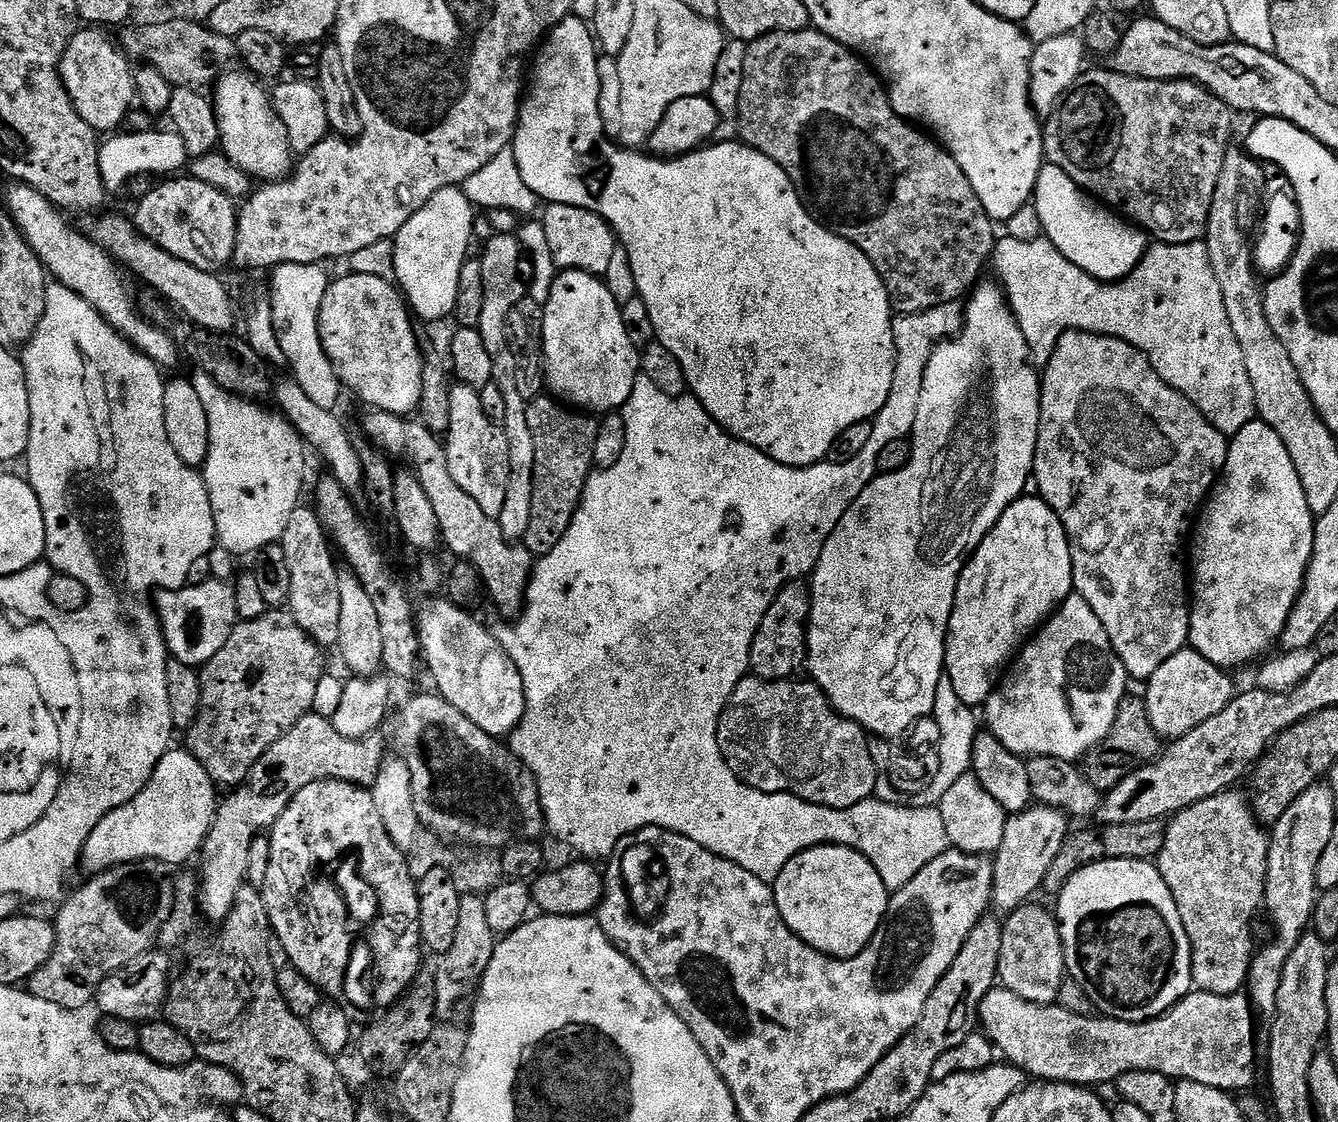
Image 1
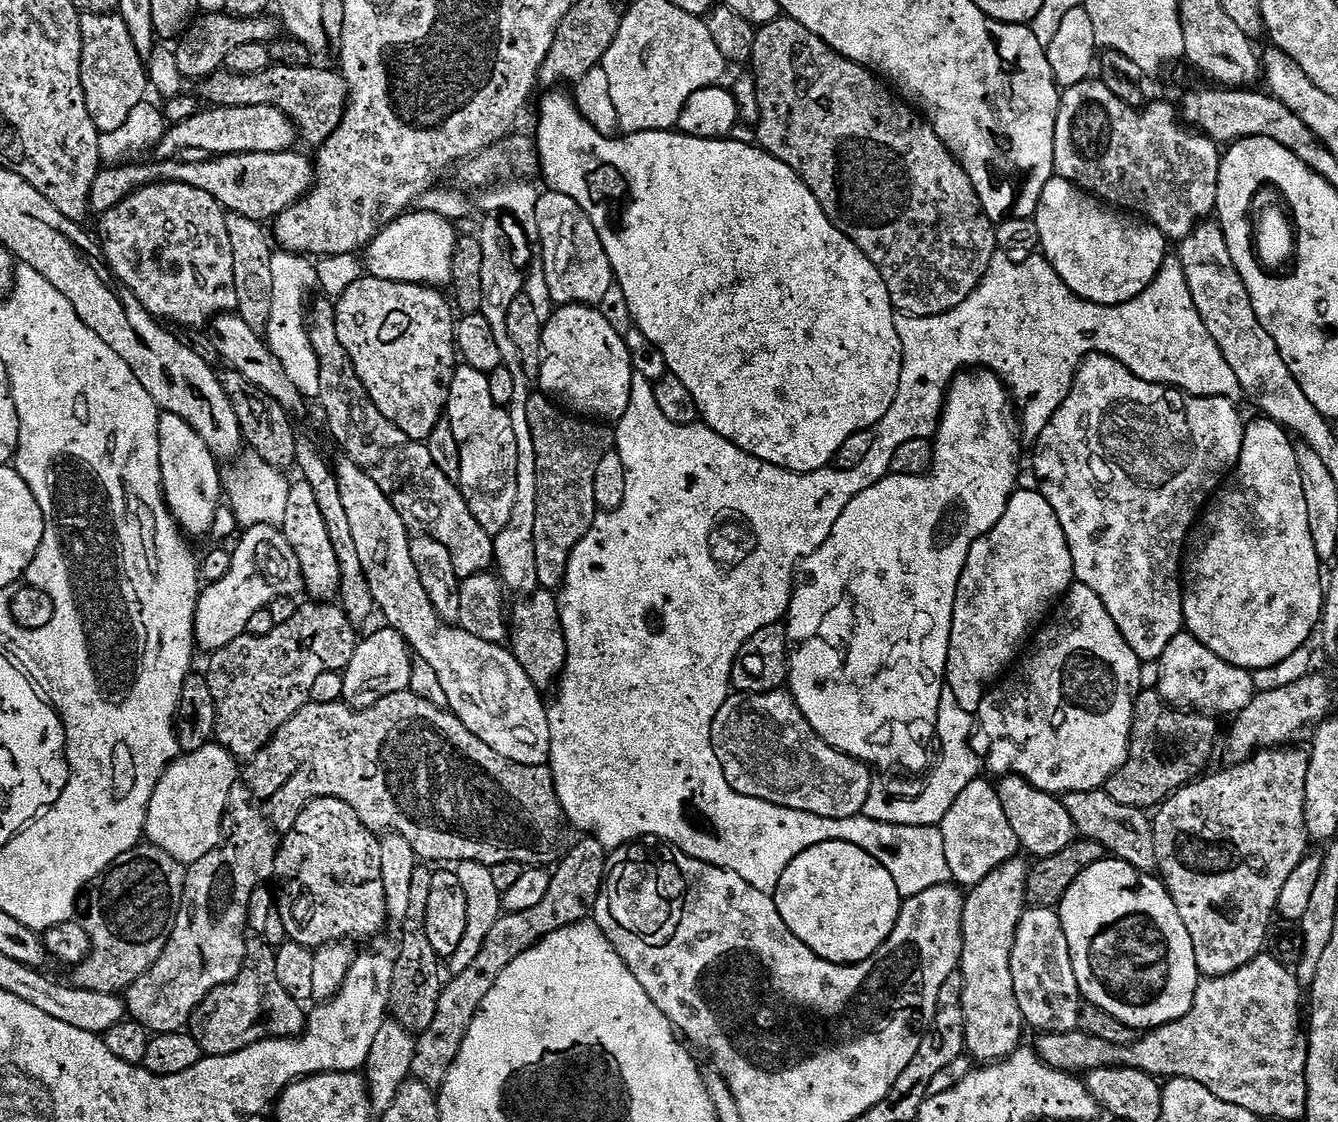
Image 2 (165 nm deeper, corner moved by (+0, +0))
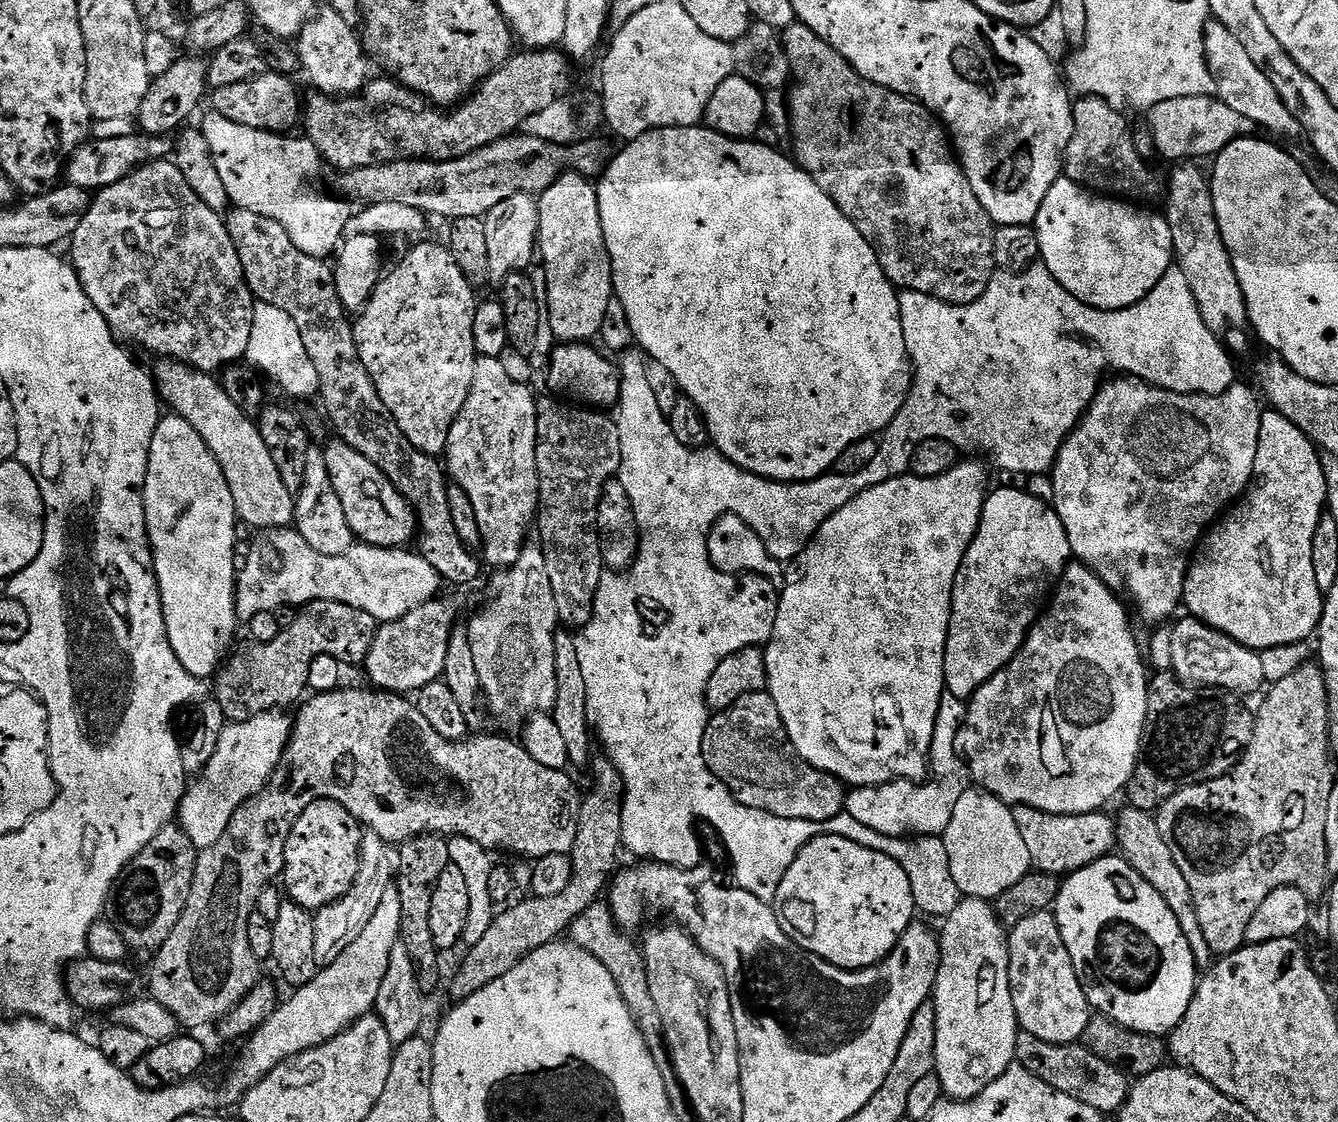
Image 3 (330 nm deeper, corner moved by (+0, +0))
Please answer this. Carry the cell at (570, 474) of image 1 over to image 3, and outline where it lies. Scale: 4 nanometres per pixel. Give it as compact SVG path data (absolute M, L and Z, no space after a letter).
M541 395L536 401L536 469L540 479L540 506L538 509L538 543L546 558L546 574L550 574L550 590L554 590L556 619L565 629L579 630L590 622L594 598L606 567L599 550L599 532L595 516L603 487L620 470L620 439L611 415L600 410L589 410L561 402L551 395Z

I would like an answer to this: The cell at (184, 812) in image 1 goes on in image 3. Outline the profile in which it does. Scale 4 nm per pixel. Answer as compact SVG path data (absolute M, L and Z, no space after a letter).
M273 710L249 720L225 723L214 758L210 758L204 771L193 779L196 781L187 785L180 800L179 827L198 850L214 846L214 842L226 834L226 826L230 826L230 818L234 818L236 811L272 783L284 759L284 748L292 737L293 717L284 715L288 714Z

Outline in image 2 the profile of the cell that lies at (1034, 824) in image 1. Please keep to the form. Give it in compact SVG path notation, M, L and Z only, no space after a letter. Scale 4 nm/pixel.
M1020 858L1006 861L998 870L986 874L967 893L962 914L962 954L958 975L964 1015L964 1047L976 1062L1004 1060L1021 1047L1026 1033L1024 1015L1014 998L1014 978L1010 974L1010 954L1014 934L1026 907L1029 865Z

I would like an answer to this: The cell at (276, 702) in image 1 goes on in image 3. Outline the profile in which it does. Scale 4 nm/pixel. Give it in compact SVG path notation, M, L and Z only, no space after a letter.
M342 602L303 605L290 629L280 632L274 642L245 643L245 648L237 647L225 659L214 677L214 699L222 706L225 721L249 720L263 712L284 710L287 704L303 701L309 691L310 664L319 655L332 655L344 666L363 665L377 629L378 622L370 614L354 610L354 606L342 606Z

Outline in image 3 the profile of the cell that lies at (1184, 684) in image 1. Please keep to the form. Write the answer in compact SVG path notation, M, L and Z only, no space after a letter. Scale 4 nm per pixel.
M1183 618L1175 621L1176 628L1171 629L1172 671L1181 684L1195 686L1200 690L1223 690L1241 698L1248 698L1251 692L1265 687L1262 674L1262 658L1260 652L1244 648L1221 632L1216 632L1195 618Z

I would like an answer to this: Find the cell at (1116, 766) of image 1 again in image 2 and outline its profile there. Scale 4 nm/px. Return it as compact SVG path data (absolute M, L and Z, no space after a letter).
M1141 691L1136 697L1132 715L1128 760L1106 781L1102 791L1110 794L1114 802L1122 802L1122 806L1155 809L1205 771L1203 768L1212 760L1212 751L1218 748L1215 723L1217 721L1208 714L1177 711L1162 699L1159 691Z

